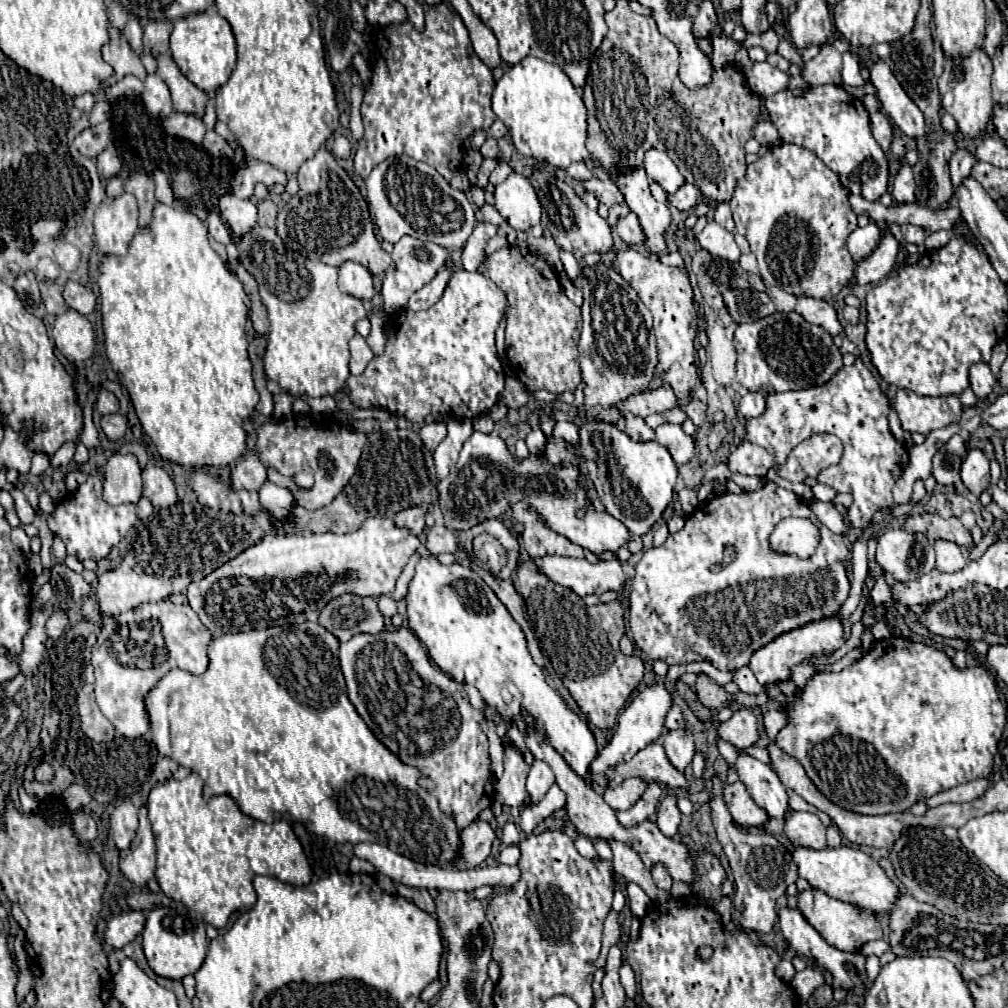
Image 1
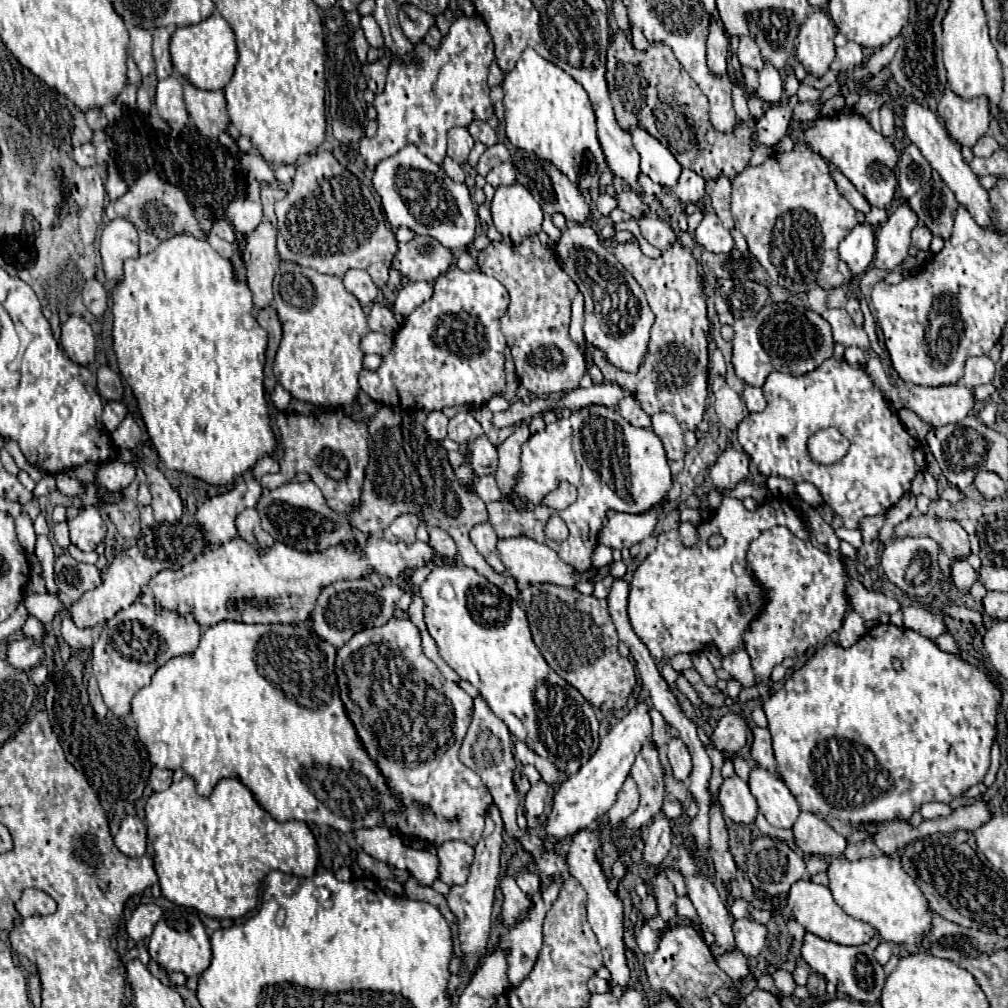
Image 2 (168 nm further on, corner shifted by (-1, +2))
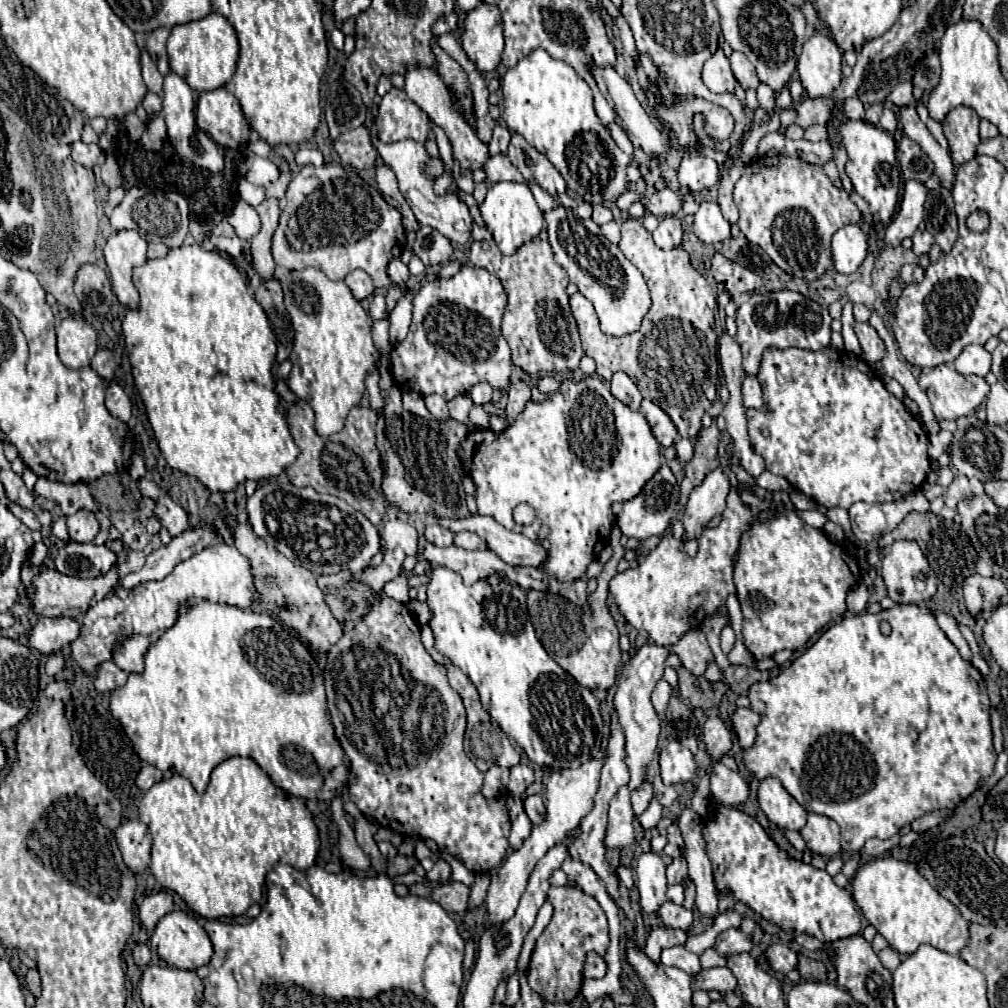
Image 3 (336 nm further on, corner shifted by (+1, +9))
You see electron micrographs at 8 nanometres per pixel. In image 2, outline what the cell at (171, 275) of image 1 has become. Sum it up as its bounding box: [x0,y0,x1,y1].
[113,236,277,486]

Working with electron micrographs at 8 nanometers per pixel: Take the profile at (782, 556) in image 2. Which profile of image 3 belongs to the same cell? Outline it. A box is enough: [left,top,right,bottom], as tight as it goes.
[733,511,857,661]

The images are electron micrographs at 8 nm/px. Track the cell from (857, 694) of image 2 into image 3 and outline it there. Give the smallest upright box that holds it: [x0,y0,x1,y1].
[745,605,997,853]

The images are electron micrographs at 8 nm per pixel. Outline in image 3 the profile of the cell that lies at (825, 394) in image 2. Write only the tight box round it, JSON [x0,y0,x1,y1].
[747,347,929,509]

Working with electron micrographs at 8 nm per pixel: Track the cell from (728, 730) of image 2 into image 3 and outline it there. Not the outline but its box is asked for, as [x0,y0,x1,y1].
[703,717,733,757]

